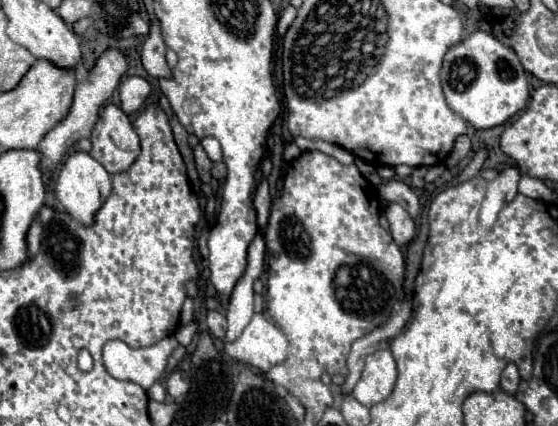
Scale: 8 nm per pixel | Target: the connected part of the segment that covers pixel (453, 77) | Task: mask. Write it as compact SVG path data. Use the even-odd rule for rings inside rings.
M475 32L449 48L441 68L441 84L449 108L473 128L493 128L503 124L523 110L529 100L525 70L517 54L487 32Z

